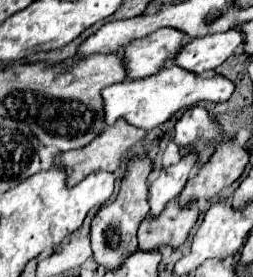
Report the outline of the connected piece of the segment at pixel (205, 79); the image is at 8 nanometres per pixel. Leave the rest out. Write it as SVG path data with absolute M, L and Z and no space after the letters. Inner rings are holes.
M177 65L161 69L157 75L145 79L127 79L103 89L105 123L113 125L119 117L141 129L155 129L169 121L177 111L189 109L199 101L227 101L235 91L235 83L223 75L197 75Z

